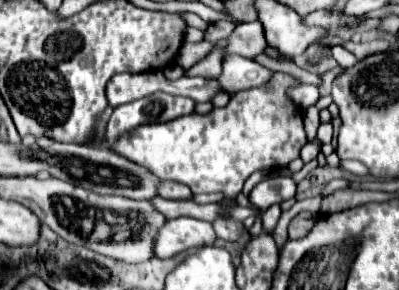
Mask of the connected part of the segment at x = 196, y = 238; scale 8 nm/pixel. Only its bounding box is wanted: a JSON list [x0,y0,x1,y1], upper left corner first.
[154,216,216,258]

